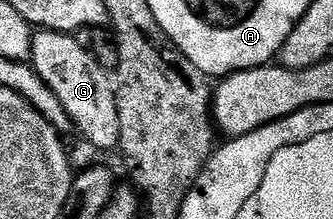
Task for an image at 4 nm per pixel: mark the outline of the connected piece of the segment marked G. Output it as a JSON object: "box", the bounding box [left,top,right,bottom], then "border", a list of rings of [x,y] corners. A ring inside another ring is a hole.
{"box":[29,32,120,149],"border":[[[34,32],[29,63],[42,81],[60,98],[60,106],[70,115],[70,123],[82,131],[82,136],[94,148],[117,149],[120,142],[120,118],[116,110],[115,85],[98,65],[90,49],[76,42],[73,34],[66,32]]]}

